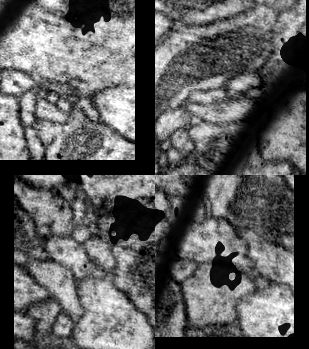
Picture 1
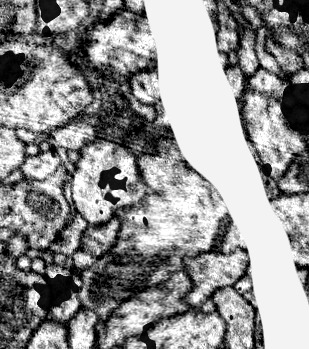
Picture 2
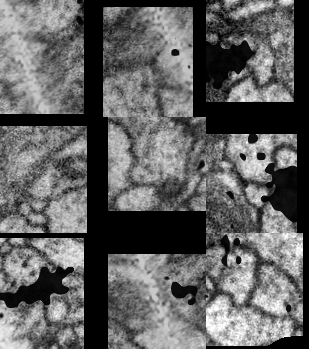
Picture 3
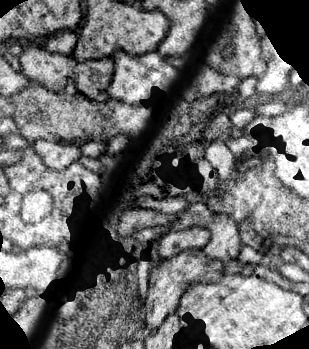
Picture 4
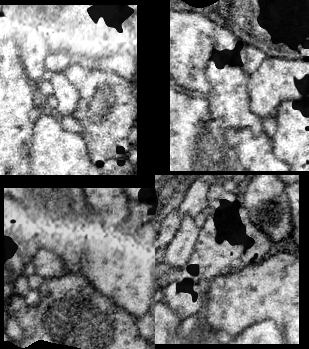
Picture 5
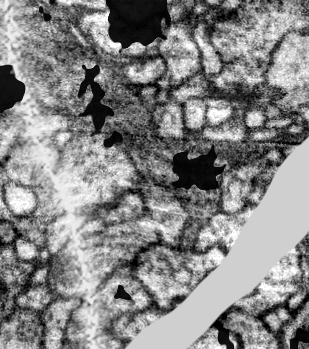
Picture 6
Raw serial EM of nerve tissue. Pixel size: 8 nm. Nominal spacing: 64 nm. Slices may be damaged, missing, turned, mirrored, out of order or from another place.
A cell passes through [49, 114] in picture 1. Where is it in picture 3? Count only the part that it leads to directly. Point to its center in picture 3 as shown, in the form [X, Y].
[75, 257]

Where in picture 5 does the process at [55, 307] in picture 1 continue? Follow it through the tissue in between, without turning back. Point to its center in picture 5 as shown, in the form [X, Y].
[140, 213]

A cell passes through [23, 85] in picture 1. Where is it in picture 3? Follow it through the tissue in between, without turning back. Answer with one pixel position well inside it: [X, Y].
[14, 225]

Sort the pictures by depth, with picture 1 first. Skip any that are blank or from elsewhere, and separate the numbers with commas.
1, 5, 2, 3, 6, 4

